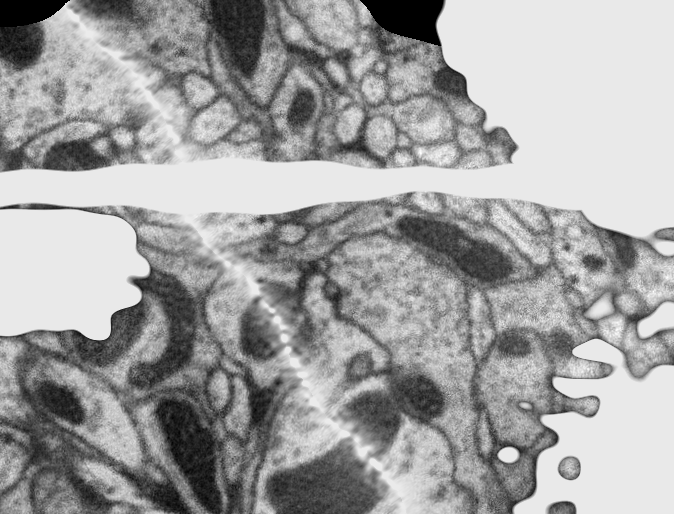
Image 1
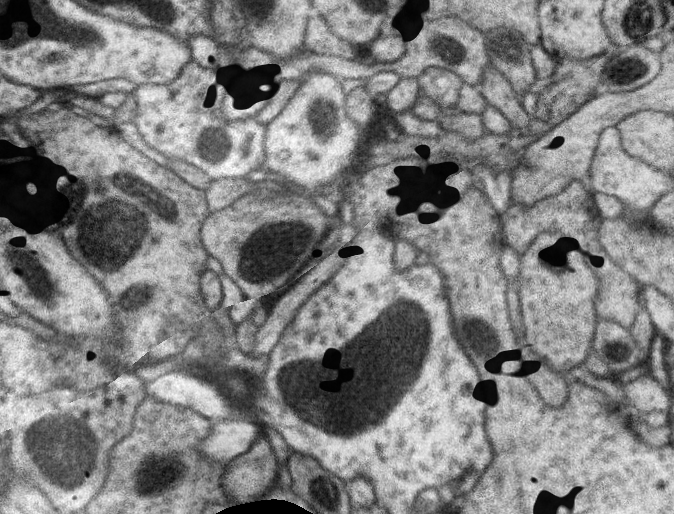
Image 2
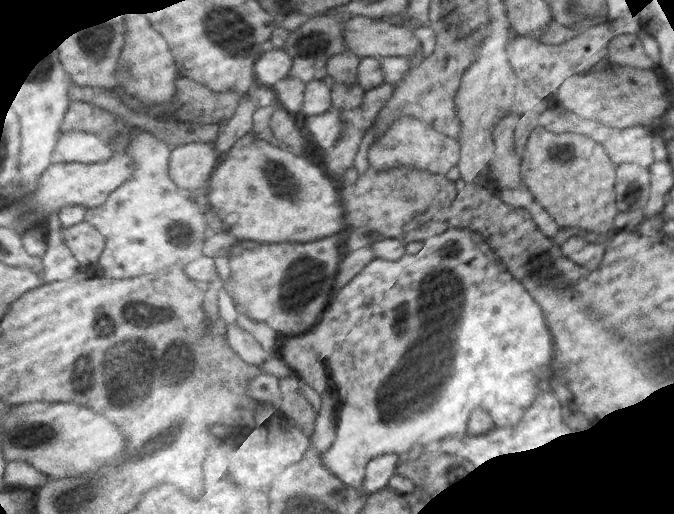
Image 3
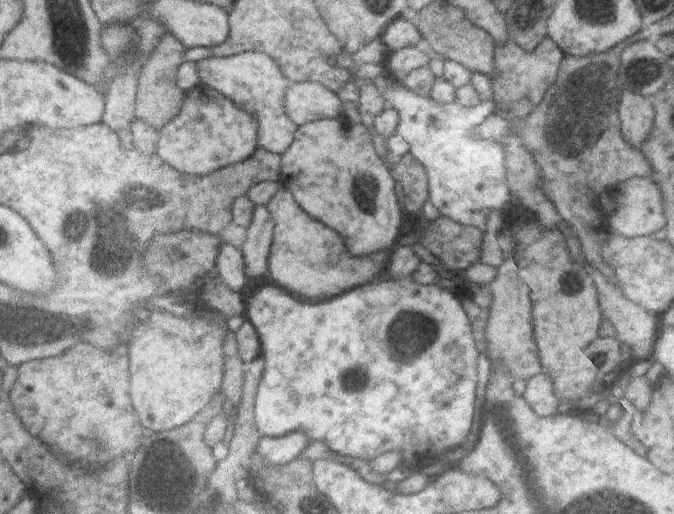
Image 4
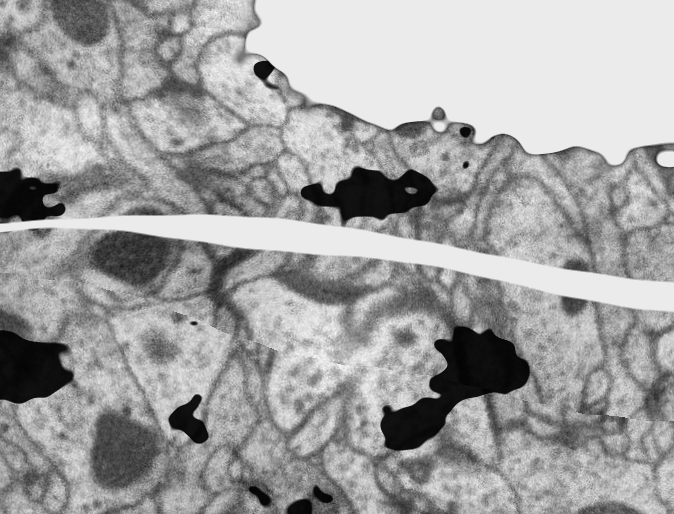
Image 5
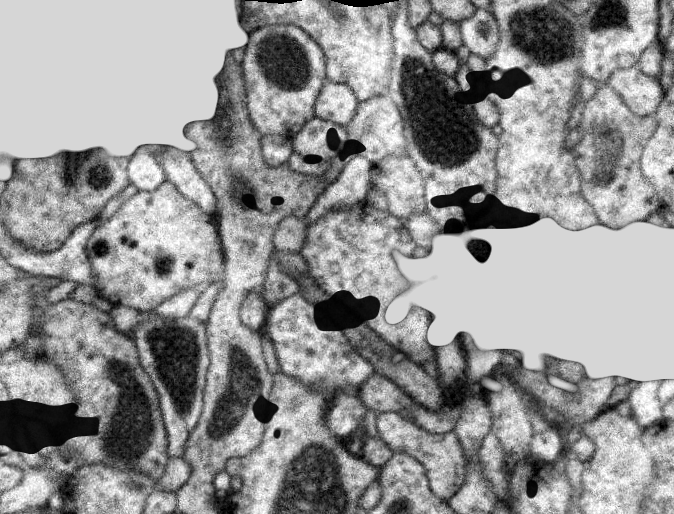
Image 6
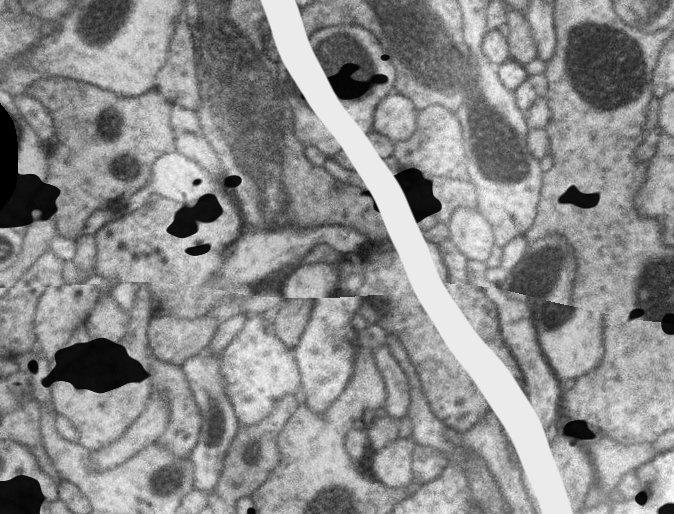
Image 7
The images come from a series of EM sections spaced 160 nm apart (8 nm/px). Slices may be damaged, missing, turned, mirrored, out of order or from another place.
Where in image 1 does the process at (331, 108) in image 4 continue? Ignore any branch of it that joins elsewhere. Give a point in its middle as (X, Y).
(216, 122)

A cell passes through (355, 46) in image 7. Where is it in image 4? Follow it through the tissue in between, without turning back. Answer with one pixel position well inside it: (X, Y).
(254, 82)

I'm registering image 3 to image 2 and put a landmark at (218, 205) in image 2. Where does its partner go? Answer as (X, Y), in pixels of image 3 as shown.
(217, 279)

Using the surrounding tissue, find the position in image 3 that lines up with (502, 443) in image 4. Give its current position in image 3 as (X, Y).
(567, 307)

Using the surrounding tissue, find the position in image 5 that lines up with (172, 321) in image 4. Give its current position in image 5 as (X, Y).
(164, 322)

